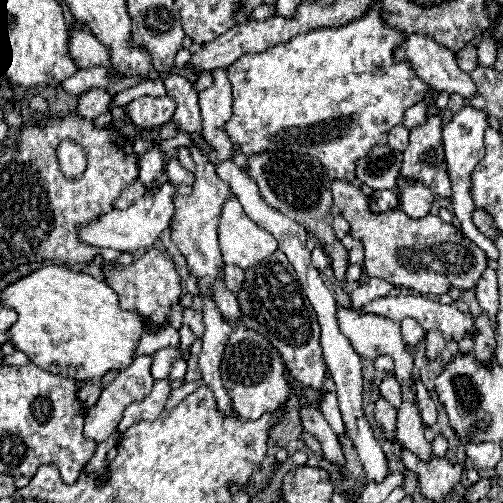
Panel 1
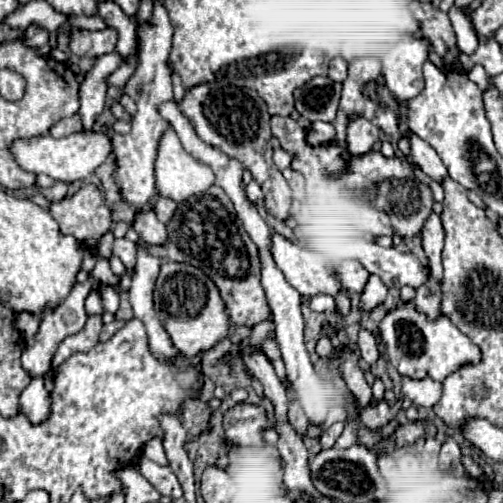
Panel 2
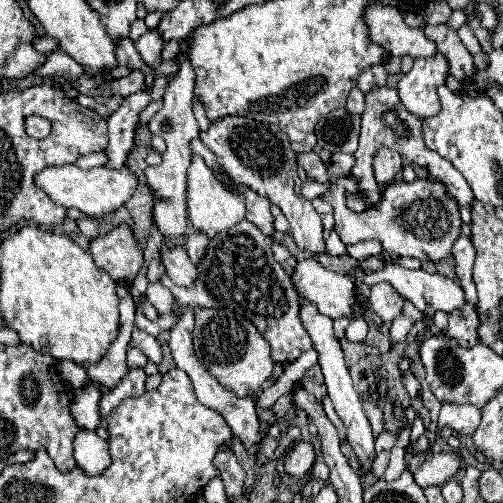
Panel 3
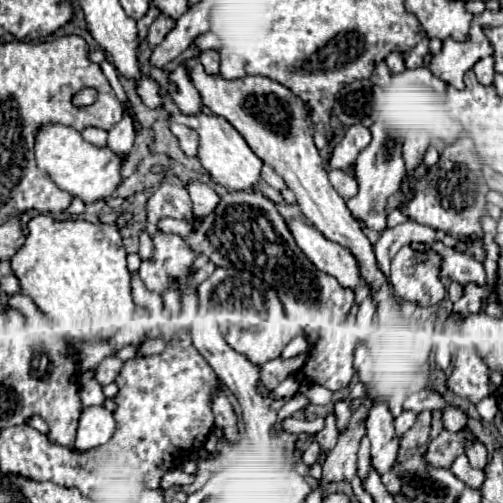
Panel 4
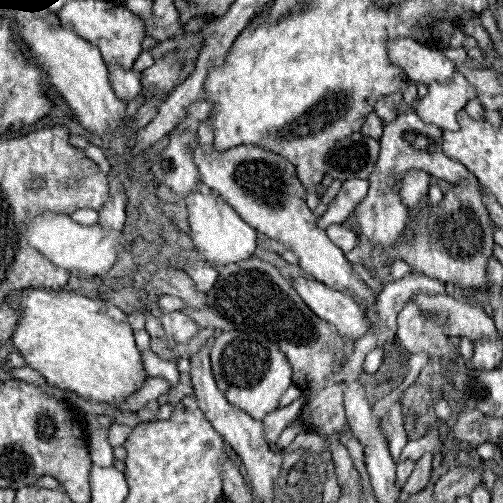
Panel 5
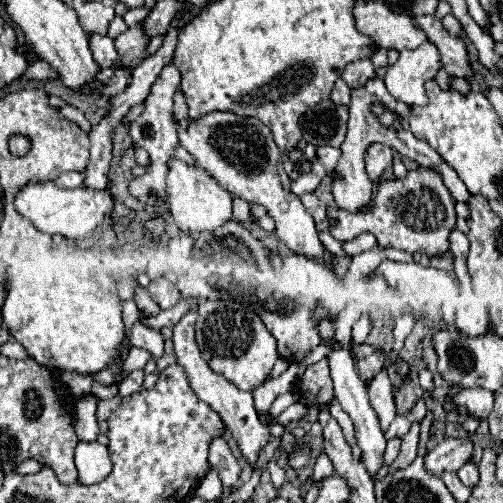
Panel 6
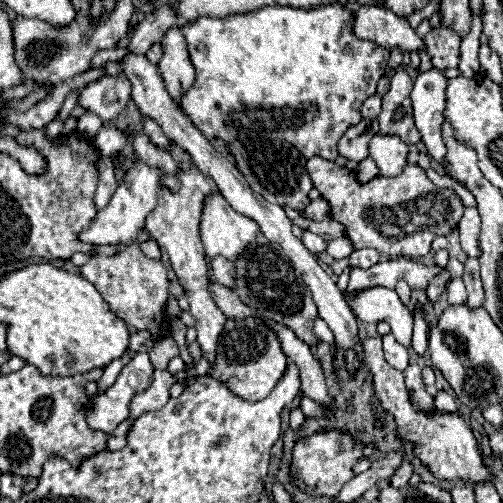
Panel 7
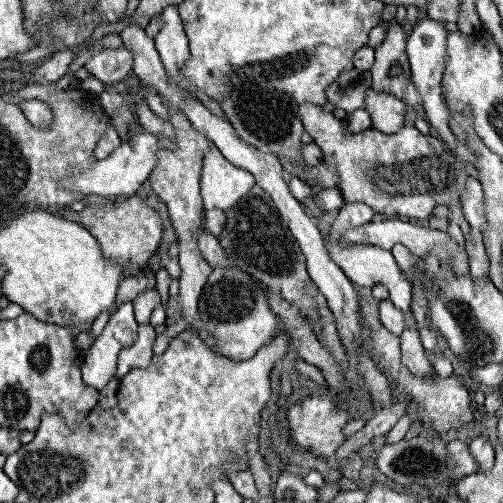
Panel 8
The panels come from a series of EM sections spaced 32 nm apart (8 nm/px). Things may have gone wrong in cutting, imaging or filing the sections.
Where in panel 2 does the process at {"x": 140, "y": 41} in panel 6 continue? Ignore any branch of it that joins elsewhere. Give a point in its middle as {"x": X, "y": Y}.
{"x": 129, "y": 0}

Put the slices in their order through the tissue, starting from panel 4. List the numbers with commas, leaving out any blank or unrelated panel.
4, 5, 6, 3, 2, 1, 8, 7

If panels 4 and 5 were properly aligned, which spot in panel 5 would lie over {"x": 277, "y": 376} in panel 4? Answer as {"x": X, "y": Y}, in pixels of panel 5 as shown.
{"x": 275, "y": 428}

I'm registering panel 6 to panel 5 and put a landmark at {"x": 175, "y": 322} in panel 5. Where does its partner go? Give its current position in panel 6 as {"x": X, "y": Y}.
{"x": 161, "y": 289}

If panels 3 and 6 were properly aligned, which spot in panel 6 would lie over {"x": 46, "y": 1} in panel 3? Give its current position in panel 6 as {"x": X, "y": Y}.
{"x": 22, "y": 4}

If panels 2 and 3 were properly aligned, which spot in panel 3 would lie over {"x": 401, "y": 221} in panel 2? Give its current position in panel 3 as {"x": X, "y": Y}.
{"x": 429, "y": 243}

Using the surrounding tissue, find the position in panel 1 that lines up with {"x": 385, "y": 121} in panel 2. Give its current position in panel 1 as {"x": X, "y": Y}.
{"x": 443, "y": 190}

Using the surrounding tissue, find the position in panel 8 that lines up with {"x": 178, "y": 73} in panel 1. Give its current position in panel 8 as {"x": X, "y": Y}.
{"x": 132, "y": 20}

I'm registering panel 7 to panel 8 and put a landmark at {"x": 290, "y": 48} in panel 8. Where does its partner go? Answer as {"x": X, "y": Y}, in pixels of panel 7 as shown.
{"x": 303, "y": 97}

